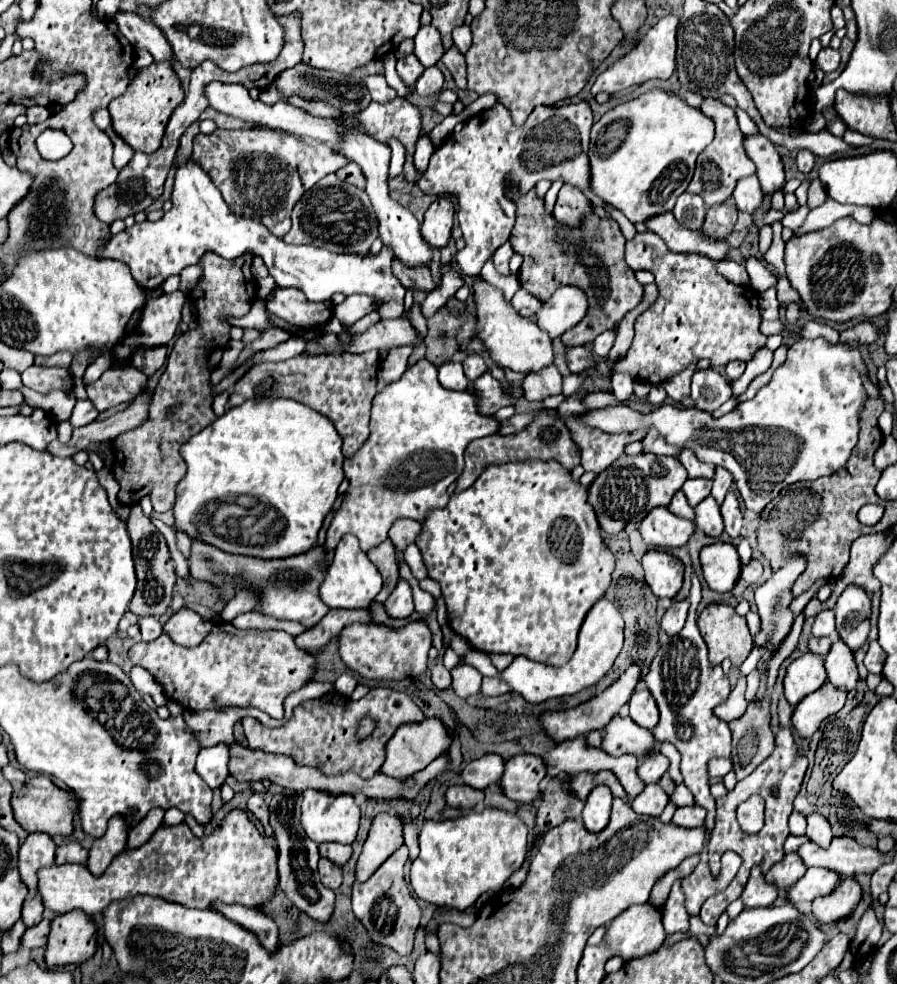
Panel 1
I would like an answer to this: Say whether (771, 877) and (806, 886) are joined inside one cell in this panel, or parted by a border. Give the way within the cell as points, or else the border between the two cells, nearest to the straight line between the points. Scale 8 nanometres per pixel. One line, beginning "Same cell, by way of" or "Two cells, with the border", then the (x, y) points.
Two cells, with the border (784, 893), (804, 876), (807, 872), (807, 867)

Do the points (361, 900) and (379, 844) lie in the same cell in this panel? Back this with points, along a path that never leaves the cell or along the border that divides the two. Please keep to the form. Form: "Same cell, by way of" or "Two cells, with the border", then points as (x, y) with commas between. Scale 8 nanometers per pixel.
Two cells, with the border (356, 879), (366, 881), (398, 848), (404, 845)

